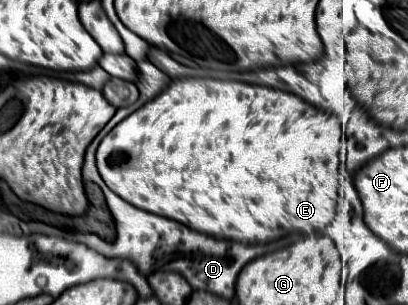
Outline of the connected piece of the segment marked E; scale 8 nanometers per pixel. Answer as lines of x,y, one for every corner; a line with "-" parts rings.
179,78
173,80
159,96
143,104
131,116
121,120
99,144
97,148
97,168
103,182
125,202
159,214
163,218
171,218
175,222
185,224
191,230
209,234
213,238
233,240
241,244
267,243
265,234
273,232
273,222
287,232
313,234
321,232
335,218
335,196
337,196
337,176
339,176
339,140
343,136
343,124
335,114
327,114
309,102
297,98
295,94
273,90
267,86
253,86
233,80
203,80
203,78

